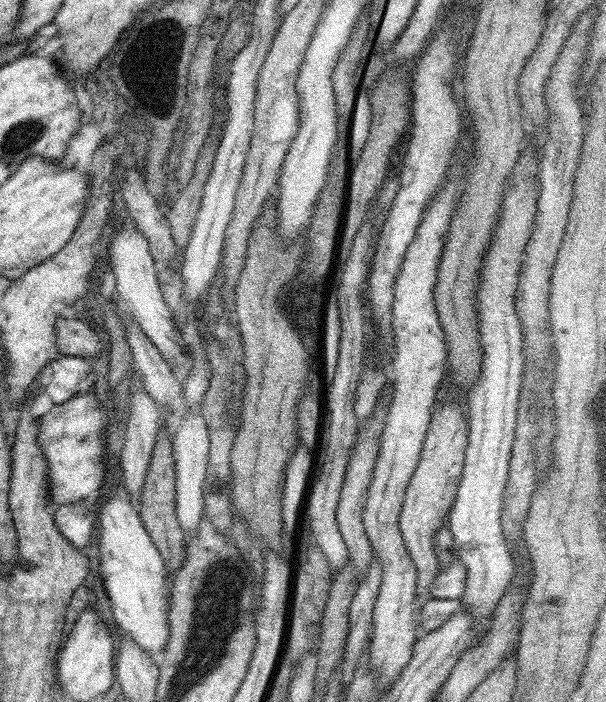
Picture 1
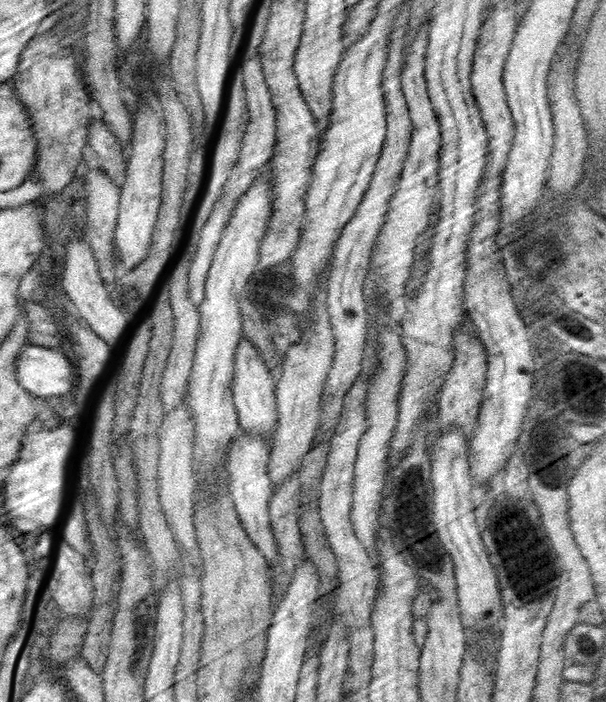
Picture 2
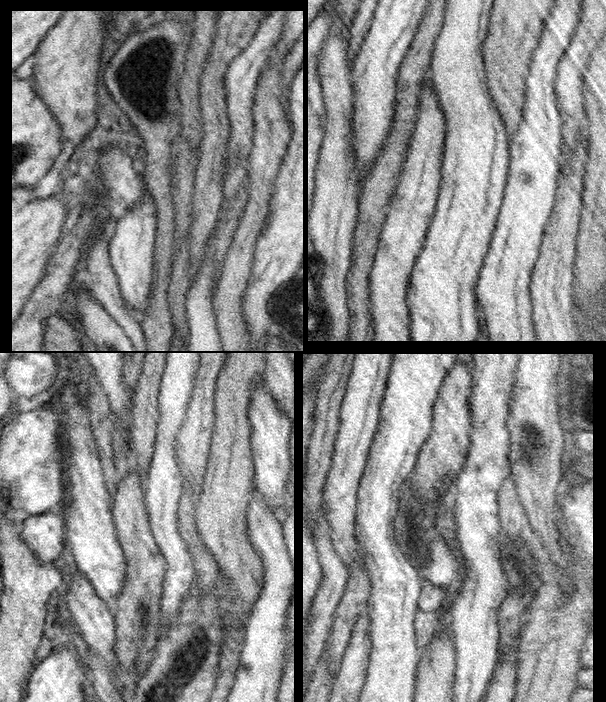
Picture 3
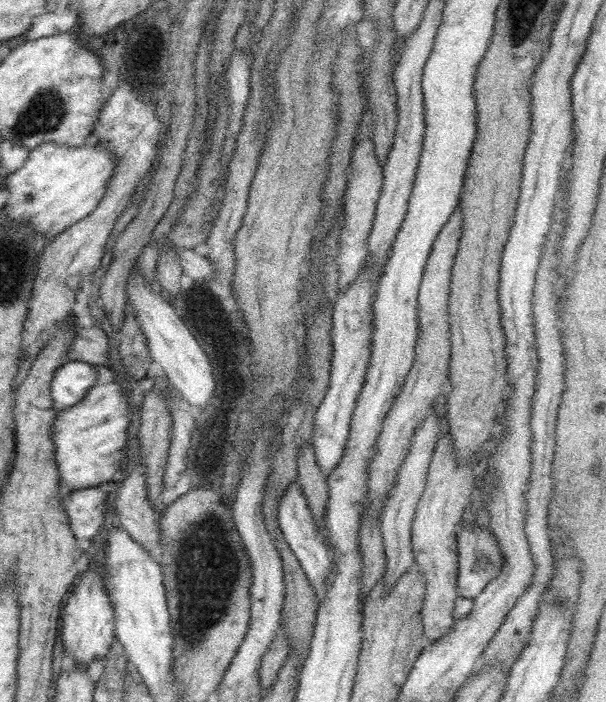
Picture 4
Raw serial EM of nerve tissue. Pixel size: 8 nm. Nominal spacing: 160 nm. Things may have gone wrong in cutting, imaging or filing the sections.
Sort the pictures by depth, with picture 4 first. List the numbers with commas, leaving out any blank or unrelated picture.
4, 1, 3, 2

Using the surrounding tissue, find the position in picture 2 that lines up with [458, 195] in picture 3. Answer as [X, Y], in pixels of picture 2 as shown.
[447, 203]

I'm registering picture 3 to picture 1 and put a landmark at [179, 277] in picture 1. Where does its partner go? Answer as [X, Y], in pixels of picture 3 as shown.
[187, 287]

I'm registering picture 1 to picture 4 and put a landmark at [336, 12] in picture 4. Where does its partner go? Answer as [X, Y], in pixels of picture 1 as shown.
[344, 13]

